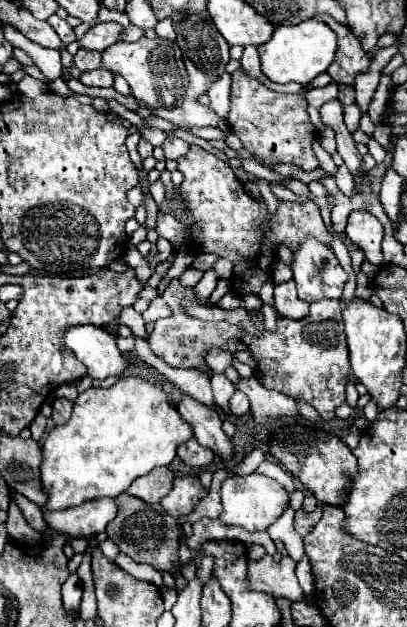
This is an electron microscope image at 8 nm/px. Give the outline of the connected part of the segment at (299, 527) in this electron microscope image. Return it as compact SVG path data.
M317 507L317 509L311 511L311 513L299 509L299 511L295 513L295 531L297 531L301 537L305 537L305 535L319 523L321 517L323 517L323 507Z

